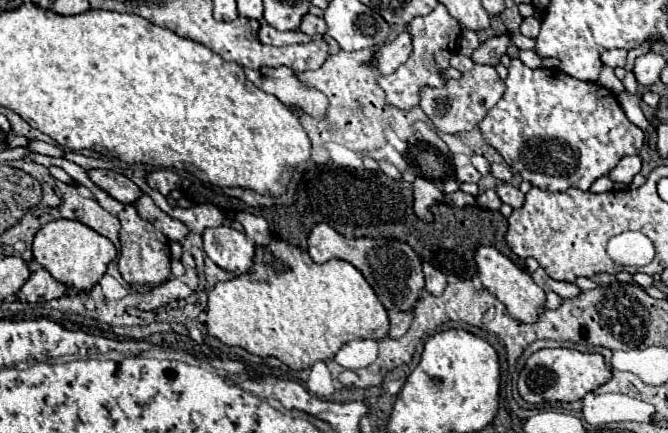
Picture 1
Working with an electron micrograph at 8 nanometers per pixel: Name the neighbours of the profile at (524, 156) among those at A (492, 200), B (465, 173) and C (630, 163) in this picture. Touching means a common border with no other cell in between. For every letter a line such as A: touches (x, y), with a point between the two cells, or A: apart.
A: apart
B: apart
C: touches (619, 161)

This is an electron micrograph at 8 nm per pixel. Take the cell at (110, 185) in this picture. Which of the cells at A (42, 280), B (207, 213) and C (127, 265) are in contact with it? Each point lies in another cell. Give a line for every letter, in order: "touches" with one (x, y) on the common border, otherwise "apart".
A: apart
B: touches (133, 181)
C: touches (106, 191)

